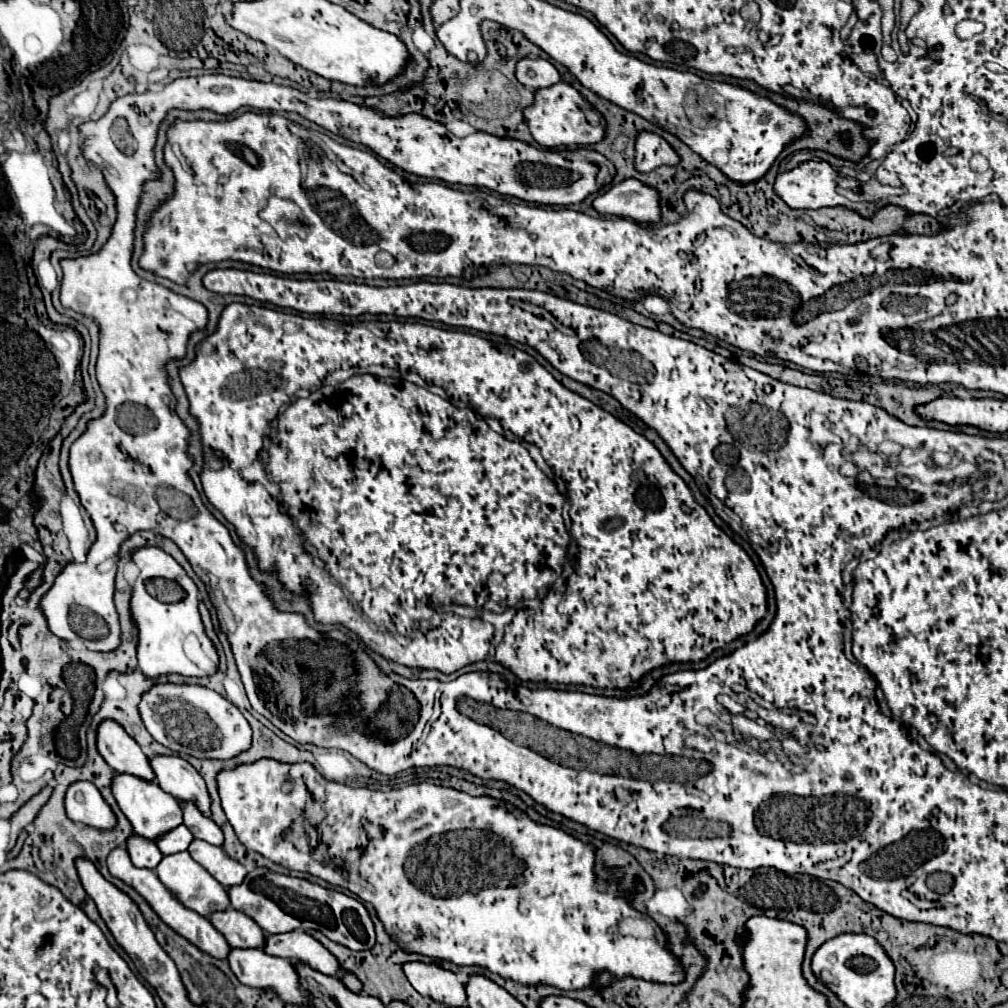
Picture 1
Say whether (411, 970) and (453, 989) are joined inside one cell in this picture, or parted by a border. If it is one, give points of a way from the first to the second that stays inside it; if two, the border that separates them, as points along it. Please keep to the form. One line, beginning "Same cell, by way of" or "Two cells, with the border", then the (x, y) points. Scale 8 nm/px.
Same cell, by way of (432, 979)

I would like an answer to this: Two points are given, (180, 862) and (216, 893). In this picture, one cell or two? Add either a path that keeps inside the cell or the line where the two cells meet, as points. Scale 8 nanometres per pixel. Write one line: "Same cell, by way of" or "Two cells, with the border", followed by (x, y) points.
Same cell, by way of (199, 875)

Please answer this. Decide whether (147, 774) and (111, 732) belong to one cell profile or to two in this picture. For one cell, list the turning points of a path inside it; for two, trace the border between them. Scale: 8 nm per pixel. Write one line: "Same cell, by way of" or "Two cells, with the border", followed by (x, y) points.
Same cell, by way of (125, 754)

